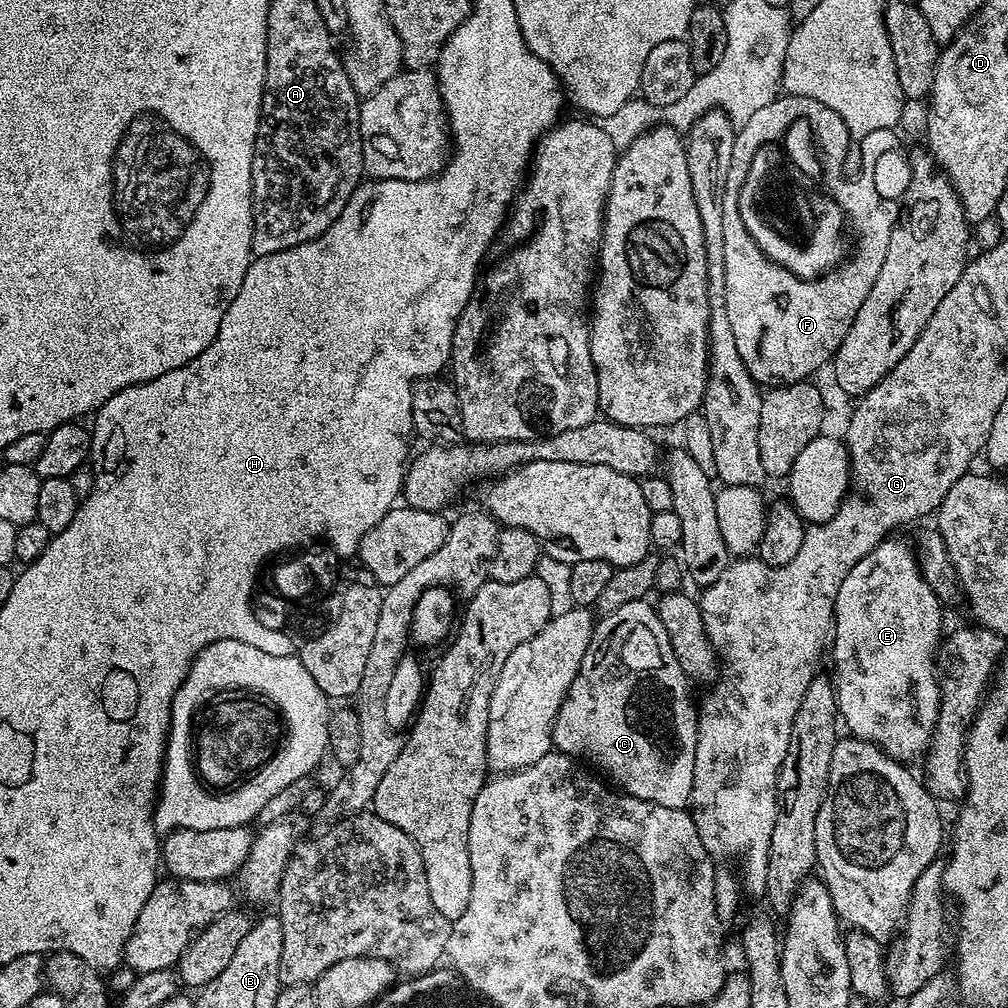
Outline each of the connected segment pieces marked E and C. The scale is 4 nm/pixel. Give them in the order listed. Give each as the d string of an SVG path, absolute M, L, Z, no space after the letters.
M889 538L882 541L877 548L870 550L870 554L866 554L856 563L854 570L850 570L850 574L846 574L836 599L834 627L830 633L830 652L832 648L832 664L836 667L836 676L834 675L836 707L843 727L845 724L848 727L847 731L857 736L859 740L869 740L872 744L878 745L891 760L912 762L908 760L916 760L920 755L921 759L929 751L932 734L936 731L942 716L942 680L939 675L936 677L936 664L938 668L938 653L942 648L940 631L944 628L944 612L940 609L943 608L942 601L937 598L936 592L920 573L920 562L913 545L911 548L906 541L896 539Z
M618 606L618 610L595 625L597 637L612 637L597 656L595 647L587 648L584 652L578 674L556 715L552 742L557 752L565 752L567 756L581 761L593 760L601 768L599 771L628 796L658 802L658 806L687 809L694 782L698 708L694 700L692 704L689 678L682 666L678 666L678 658L670 642L658 636L656 640L652 632L645 636L636 632L636 611L633 606Z

